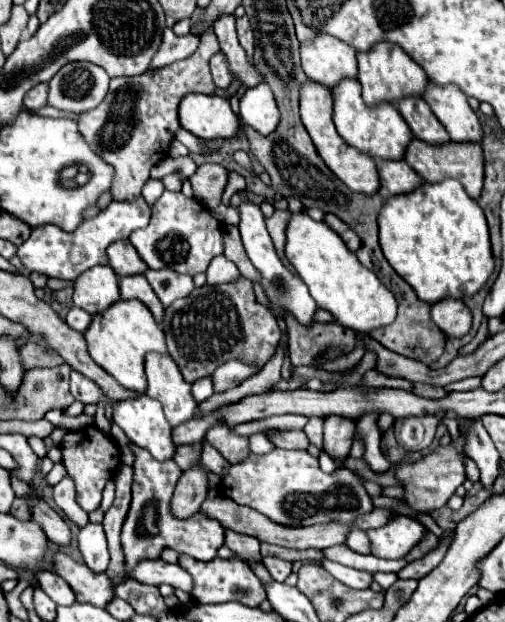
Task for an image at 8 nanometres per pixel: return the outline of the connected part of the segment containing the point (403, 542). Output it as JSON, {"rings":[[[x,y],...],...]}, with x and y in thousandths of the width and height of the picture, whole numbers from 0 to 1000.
{"rings":[[[784,834],[768,847],[737,850],[725,860],[737,873],[737,889],[752,899],[796,899],[804,895],[844,860],[844,847],[820,834]]]}

